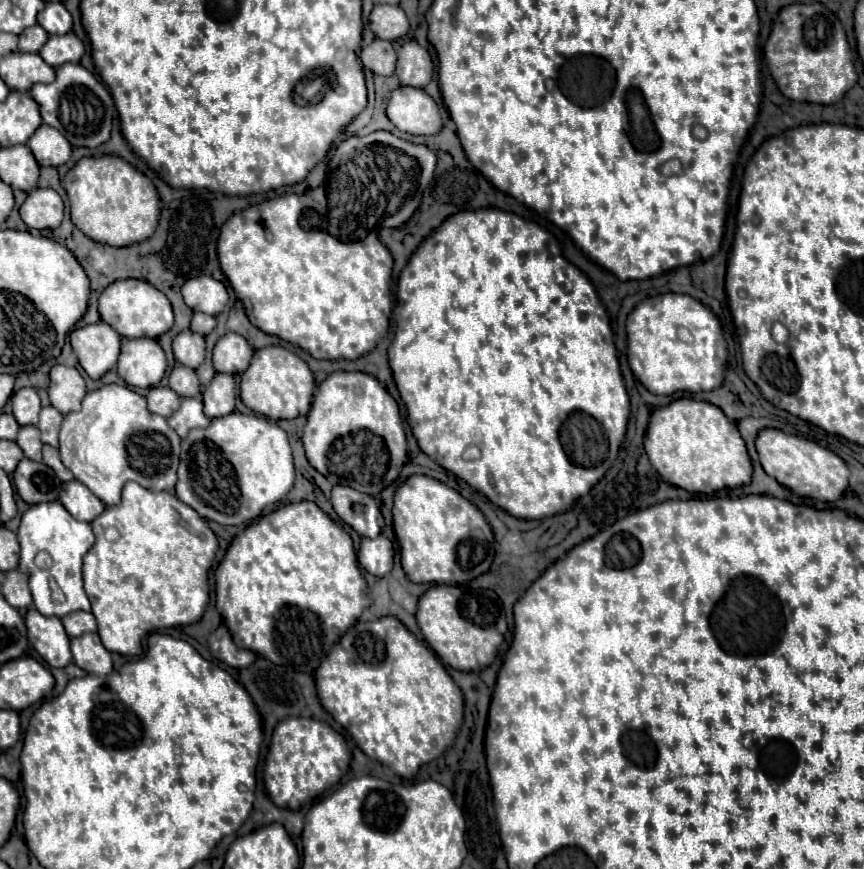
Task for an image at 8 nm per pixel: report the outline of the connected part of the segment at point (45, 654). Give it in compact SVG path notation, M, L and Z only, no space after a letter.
M30 608L26 614L28 640L34 650L54 668L64 668L72 662L70 638L60 618L44 618L38 610Z

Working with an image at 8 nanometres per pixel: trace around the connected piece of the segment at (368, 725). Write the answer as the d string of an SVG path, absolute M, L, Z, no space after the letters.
M394 616L354 624L318 666L314 678L322 708L326 708L326 712L346 728L368 758L378 760L402 778L412 778L422 764L442 756L454 742L462 724L462 690L444 670L438 656L418 642Z

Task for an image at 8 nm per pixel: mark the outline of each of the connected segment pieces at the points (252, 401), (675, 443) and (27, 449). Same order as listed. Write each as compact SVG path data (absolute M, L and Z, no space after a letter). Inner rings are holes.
M268 346L254 352L248 370L240 378L240 398L246 408L266 416L268 420L290 420L306 416L314 396L314 376L308 364L282 346Z
M680 398L664 408L656 408L648 424L644 448L654 470L668 484L686 492L712 494L726 486L738 488L750 484L752 480L752 462L746 442L736 424L710 402Z
M22 426L16 442L26 458L42 462L42 440L40 440L40 430L36 426Z

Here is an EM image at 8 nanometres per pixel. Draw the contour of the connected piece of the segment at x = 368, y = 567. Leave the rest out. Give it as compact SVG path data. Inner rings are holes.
M380 534L380 538L362 538L358 550L358 564L368 574L382 578L392 570L394 564L394 546L392 542Z

